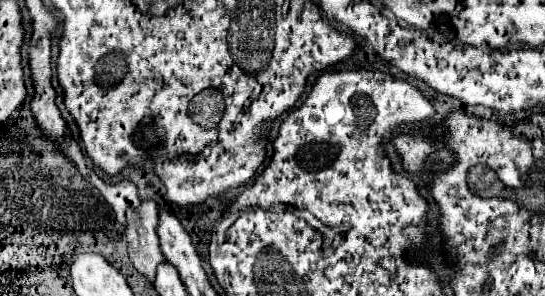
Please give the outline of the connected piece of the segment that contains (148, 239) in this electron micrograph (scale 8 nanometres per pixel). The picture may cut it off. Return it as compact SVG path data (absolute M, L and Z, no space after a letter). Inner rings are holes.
M141 200L141 208L133 208L133 212L129 212L125 236L129 242L129 258L133 266L147 280L153 280L157 266L165 260L159 248L157 204L153 200Z

